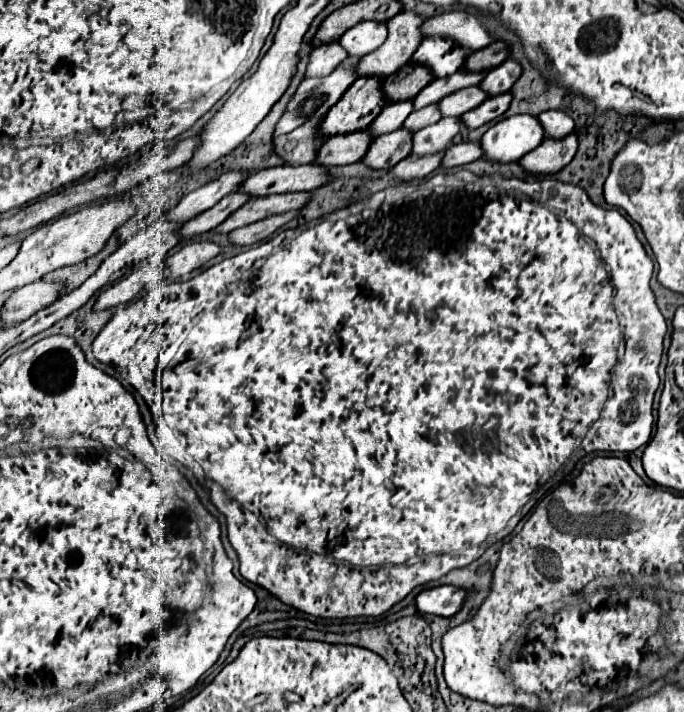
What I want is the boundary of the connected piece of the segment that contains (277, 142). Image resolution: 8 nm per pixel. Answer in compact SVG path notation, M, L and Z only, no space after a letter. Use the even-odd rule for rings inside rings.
M308 120L300 128L290 134L274 138L274 152L282 156L286 164L310 164L320 148L320 134L318 134L320 120Z

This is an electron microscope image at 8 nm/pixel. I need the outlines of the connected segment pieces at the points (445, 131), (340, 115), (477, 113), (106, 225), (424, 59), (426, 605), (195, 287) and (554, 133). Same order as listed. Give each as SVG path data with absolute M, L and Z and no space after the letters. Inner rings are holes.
M442 118L434 126L422 128L422 132L414 134L412 154L414 156L428 156L430 152L440 152L450 146L452 138L462 130L462 124L458 118Z
M376 76L356 80L348 92L342 94L344 98L322 118L322 136L330 138L336 134L366 130L386 104L380 82L382 80Z
M506 92L502 96L492 96L492 98L486 98L478 108L466 112L460 120L464 124L464 128L468 130L474 130L486 122L492 122L494 118L502 116L506 110L508 110L508 104L510 104L512 96Z
M134 198L110 200L102 206L86 206L70 216L62 216L60 220L50 222L50 270L82 262L88 256L100 252L110 234L114 232L114 228L126 222L134 214L134 208L136 208Z
M426 38L410 58L410 64L420 64L432 72L434 78L444 78L460 70L468 52L456 48L452 40Z
M436 586L422 590L416 596L416 608L422 614L436 616L454 616L466 600L466 592L458 586Z
M462 170L462 172L454 172L454 174L436 174L436 176L430 176L430 178L428 178L428 180L422 180L422 182L416 182L416 184L408 184L408 182L402 182L402 184L396 184L396 186L392 186L392 188L386 188L386 190L382 190L382 192L378 192L378 194L372 194L372 196L370 196L370 198L366 198L366 200L360 200L360 202L354 202L354 204L350 204L350 206L348 206L348 208L344 208L344 210L338 210L338 212L332 212L332 214L328 214L328 216L324 216L324 218L322 218L322 220L318 220L318 222L310 222L310 224L306 224L306 226L302 226L302 228L296 228L296 230L282 230L282 232L278 232L278 234L276 234L276 236L274 236L274 238L272 238L272 240L268 240L268 242L264 242L264 244L260 244L260 246L254 246L254 248L250 248L250 250L246 250L246 252L242 252L242 254L236 254L236 256L232 256L232 258L226 258L226 260L222 260L222 262L220 262L220 264L214 264L214 266L212 266L212 268L208 268L208 270L204 270L204 272L200 272L200 274L198 274L198 276L194 276L194 278L192 278L192 280L188 280L188 282L168 282L168 284L162 284L162 286L158 286L158 288L154 288L154 290L150 290L150 292L148 292L148 294L146 294L146 296L142 296L142 298L140 298L140 300L136 300L136 302L132 302L132 304L128 304L128 306L124 306L124 308L118 308L118 310L116 310L116 307L112 307L112 308L110 308L110 309L108 309L108 310L114 310L114 316L112 316L112 320L110 320L110 322L108 322L108 324L106 324L106 326L104 326L104 328L102 328L102 332L100 332L100 334L98 334L98 336L96 336L96 340L94 340L94 344L92 344L92 352L94 352L94 356L96 356L96 360L100 360L100 362L106 362L106 364L110 364L110 366L112 366L112 368L114 368L114 370L116 370L116 372L118 372L118 374L120 374L120 376L122 376L122 378L124 378L124 380L126 380L126 382L128 382L128 384L130 384L130 386L132 386L132 388L134 388L134 390L136 390L136 392L138 392L138 394L140 394L140 396L142 396L142 398L144 398L144 400L146 400L146 404L148 404L148 406L149 406L149 408L150 408L150 412L152 412L152 418L154 418L154 424L156 424L156 437L157 437L157 438L158 438L158 440L160 440L160 442L162 442L162 446L164 446L164 450L166 450L166 457L164 457L164 456L163 456L163 455L162 455L162 457L163 457L163 458L164 458L164 459L165 459L165 460L166 460L166 461L168 461L168 462L170 462L170 461L172 461L172 460L174 460L174 461L177 461L177 462L182 462L182 464L184 464L184 466L186 466L186 468L190 468L190 470L192 470L192 472L194 472L194 474L196 474L196 478L198 478L198 480L200 480L200 484L202 484L202 486L206 486L206 488L210 488L210 498L212 498L212 502L214 502L214 504L216 504L216 506L218 506L218 510L220 510L220 512L222 512L222 514L224 514L224 516L226 516L226 522L228 522L228 538L230 538L230 544L232 544L232 546L234 546L234 550L236 550L236 554L238 554L238 560L240 560L240 574L242 574L242 576L244 576L244 578L246 578L246 580L248 580L248 582L254 582L254 584L258 584L258 586L262 586L262 588L266 588L266 590L268 590L268 592L270 592L270 594L274 594L274 596L276 596L276 598L280 598L280 600L282 600L282 602L286 602L286 604L290 604L290 606L294 606L294 608L298 608L298 610L302 610L302 612L306 612L306 614L312 614L312 616L322 616L322 618L356 618L356 616L380 616L380 614L384 614L384 612L386 612L386 610L390 610L390 608L392 608L392 606L394 606L394 604L396 604L396 602L400 602L400 600L402 600L402 598L404 598L404 596L406 596L406 594L410 594L410 590L412 590L412 588L414 588L414 586L420 586L420 584L424 584L424 582L430 582L430 580L436 580L436 578L440 578L440 576L444 576L444 574L448 574L448 572L450 572L450 570L454 570L454 568L462 568L462 566L468 566L468 564L470 564L470 562L472 562L472 560L476 560L476 558L478 558L478 556L481 556L481 554L482 554L482 551L480 551L480 548L479 548L479 547L480 547L480 546L481 546L481 545L482 545L482 544L483 544L483 542L484 542L484 541L486 541L486 538L490 538L490 536L494 536L494 534L498 534L498 532L500 532L500 530L502 530L502 528L504 528L504 526L506 526L506 524L508 524L508 520L510 520L510 518L512 518L512 516L514 516L514 514L516 514L516 512L518 512L518 510L520 510L520 508L522 508L522 506L524 506L524 504L526 504L526 500L528 500L528 496L530 496L530 494L532 494L532 492L534 492L534 490L536 490L536 488L538 488L538 486L540 486L540 484L544 484L544 482L546 482L546 480L548 480L548 478L550 478L550 476L554 476L554 474L556 474L556 470L558 470L558 468L560 468L560 466L562 466L562 464L564 464L564 462L566 462L566 460L568 460L568 456L570 456L570 454L572 454L572 452L574 452L574 450L576 450L576 448L578 448L578 446L580 446L580 442L582 442L582 438L584 438L584 434L586 434L586 432L588 432L588 428L590 428L590 426L592 426L592 424L594 424L594 422L596 422L596 420L598 420L598 416L600 416L600 410L602 410L602 420L600 420L600 428L598 428L598 430L596 430L596 434L594 434L594 440L592 440L592 446L593 446L593 448L590 448L590 452L592 452L592 450L604 450L604 452L632 452L632 450L636 450L636 448L638 448L638 446L642 446L642 444L646 444L646 438L648 438L648 434L650 434L650 428L652 428L652 400L654 400L654 392L656 392L656 388L658 388L658 384L660 384L660 378L658 378L658 364L660 364L660 356L662 356L662 338L664 338L664 334L666 334L666 322L664 322L664 316L662 316L662 314L660 314L660 310L658 310L658 306L656 306L656 302L654 302L654 292L652 292L652 288L650 288L650 278L652 278L652 270L654 270L654 264L652 264L652 258L650 258L650 256L648 256L648 254L646 254L646 250L644 250L644 246L642 246L642 242L640 242L640 240L638 240L638 238L636 238L636 232L634 232L634 228L632 228L632 224L630 224L630 222L628 222L628 220L626 220L626 218L624 218L624 216L622 216L622 214L620 214L620 212L618 212L618 210L614 210L614 208L612 208L612 210L604 210L604 208L600 208L600 206L596 206L596 204L592 204L592 200L590 200L590 198L588 198L588 196L586 196L586 192L584 192L584 190L582 190L582 188L578 188L578 186L574 186L574 184L564 184L564 182L560 182L560 180L554 180L554 178L550 178L550 176L546 176L546 178L532 178L532 180L518 180L518 178L510 178L510 180L506 180L506 178L502 178L502 176L474 176L474 174L470 174L470 172L466 172L466 170ZM616 308L618 308L618 314L620 314L620 324L622 324L622 338L624 338L624 344L625 344L625 352L624 352L624 356L622 356L622 360L618 360L618 356L616 356L616 346L618 346L618 342L620 342L620 324L618 324L618 314L616 314ZM184 332L186 332L186 338L184 338L184 340L182 340L182 344L180 344L180 348L178 348L178 352L176 352L176 356L174 356L174 360L172 360L172 362L170 362L170 364L164 364L164 362L162 362L162 360L160 360L160 368L162 368L162 370L160 370L160 374L158 374L158 354L160 354L160 352L164 352L164 350L168 350L168 348L170 348L170 342L176 342L176 340L178 340L178 338L182 338L182 336L184 336ZM242 508L246 508L246 510L250 510L250 512L254 512L254 514L256 514L256 516L258 516L258 520L260 520L260 522L262 522L262 524L264 524L264 528L266 528L266 530L268 530L268 532L270 532L270 534L272 534L272 540L270 540L270 542L264 542L264 538L260 538L260 534L258 534L258 532L256 532L256 530L254 530L254 528L252 528L252 526L246 526L246 518L244 518L244 512L242 512Z
M548 110L548 112L542 112L538 116L538 122L540 126L544 128L544 136L546 138L566 138L574 132L574 122L568 114L564 114L562 110Z

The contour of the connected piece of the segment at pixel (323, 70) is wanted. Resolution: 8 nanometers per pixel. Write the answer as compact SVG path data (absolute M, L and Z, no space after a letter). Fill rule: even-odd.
M338 42L314 48L314 52L308 56L308 66L306 66L304 78L328 76L346 58L348 58L348 54Z

